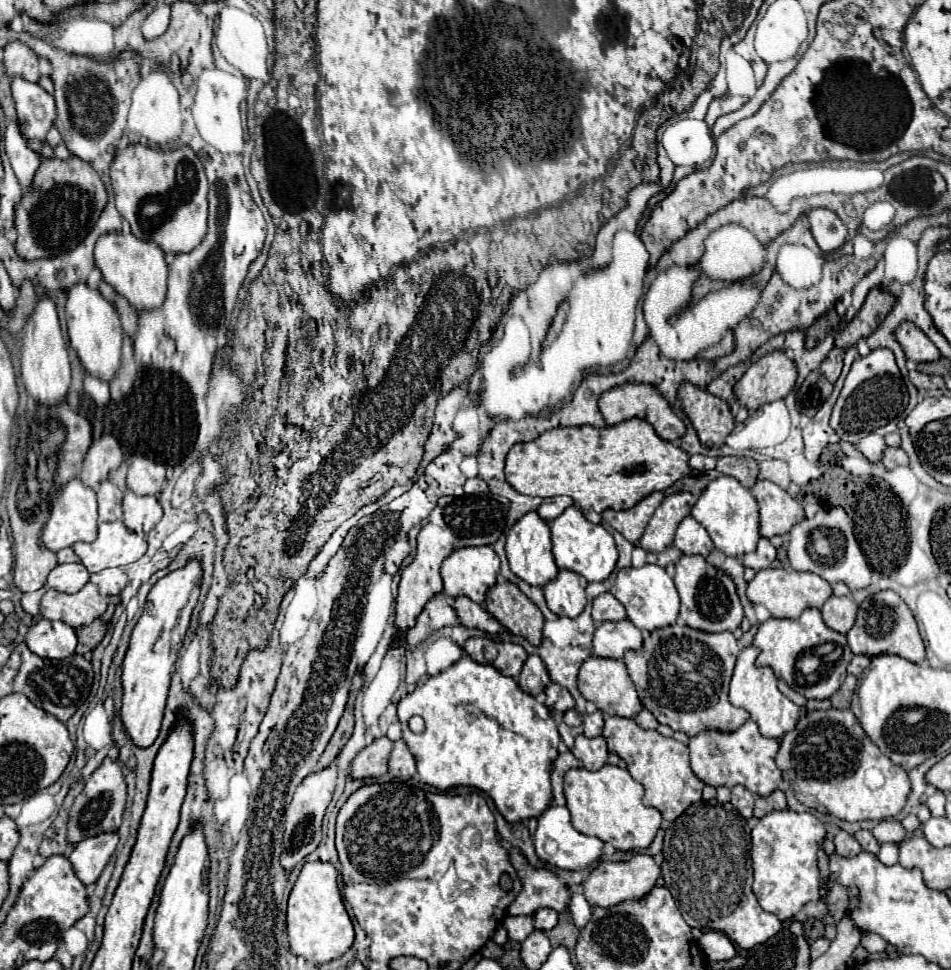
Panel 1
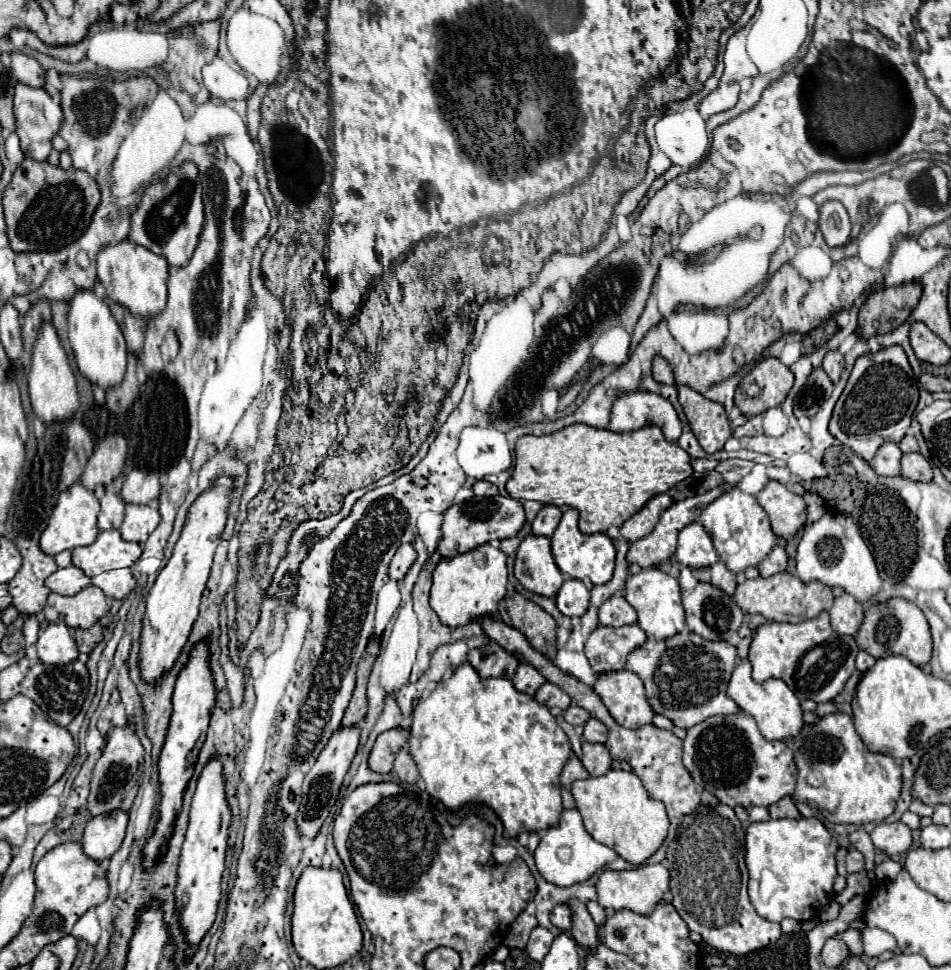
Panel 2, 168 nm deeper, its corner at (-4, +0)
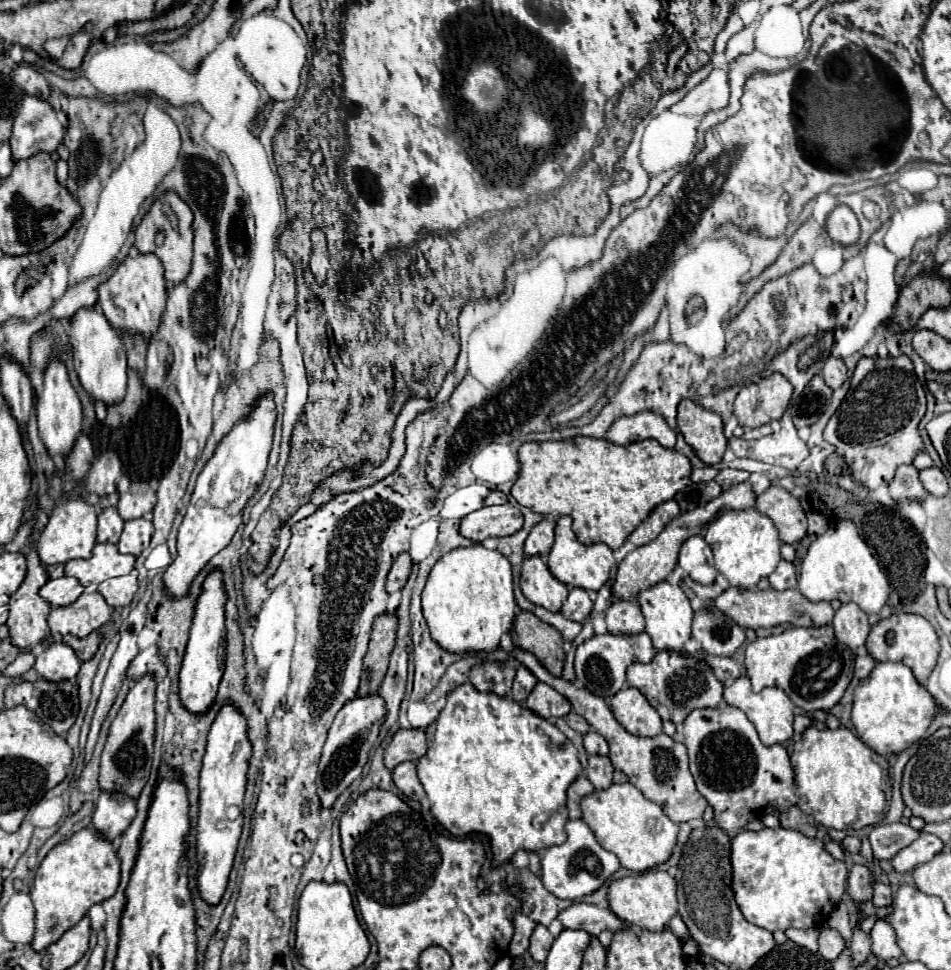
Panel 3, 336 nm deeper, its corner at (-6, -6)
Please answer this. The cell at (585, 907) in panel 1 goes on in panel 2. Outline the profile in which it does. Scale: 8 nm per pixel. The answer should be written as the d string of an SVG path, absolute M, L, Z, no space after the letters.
M588 902L588 912L590 912L592 920L594 920L598 926L604 924L604 920L606 920L606 912L604 912L604 908L602 908L598 902Z

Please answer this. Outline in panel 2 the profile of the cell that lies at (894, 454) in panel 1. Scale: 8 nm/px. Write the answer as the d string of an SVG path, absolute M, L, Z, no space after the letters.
M904 454L902 458L902 476L916 480L916 482L932 482L934 474L932 474L932 466L928 464L928 460L920 454Z

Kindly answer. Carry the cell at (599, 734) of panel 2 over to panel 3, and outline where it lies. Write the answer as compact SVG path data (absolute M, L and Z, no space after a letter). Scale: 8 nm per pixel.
M594 730L584 734L584 748L586 748L588 754L608 754L606 740L598 732L594 732Z

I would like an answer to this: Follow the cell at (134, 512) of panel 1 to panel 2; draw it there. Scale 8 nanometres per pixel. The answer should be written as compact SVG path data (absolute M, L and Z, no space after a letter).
M126 504L126 518L120 526L120 534L128 542L144 544L158 524L160 524L160 514L156 508Z

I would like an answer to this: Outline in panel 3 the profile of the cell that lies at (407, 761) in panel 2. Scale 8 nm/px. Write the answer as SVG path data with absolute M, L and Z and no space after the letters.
M402 762L392 770L394 784L398 790L408 796L410 800L422 800L424 798L424 788L416 776L416 764L414 762Z

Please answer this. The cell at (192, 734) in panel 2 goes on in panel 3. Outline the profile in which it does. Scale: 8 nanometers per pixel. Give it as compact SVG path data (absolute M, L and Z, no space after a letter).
M220 570L208 574L202 590L204 592L200 594L196 604L196 612L190 628L190 640L186 646L184 662L180 668L180 684L178 684L178 696L182 700L182 706L188 712L206 712L206 708L214 704L214 696L218 694L218 684L222 680L224 660L226 660L226 632L224 632L226 594L222 588Z

